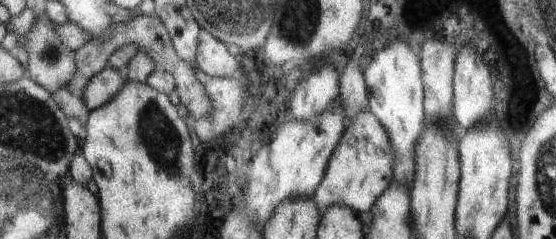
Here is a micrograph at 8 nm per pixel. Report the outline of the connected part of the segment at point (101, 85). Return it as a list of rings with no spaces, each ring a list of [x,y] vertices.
[[[107,62],[106,67],[90,81],[88,89],[83,93],[88,109],[94,111],[108,103],[122,89],[125,81],[120,77],[120,73]]]

